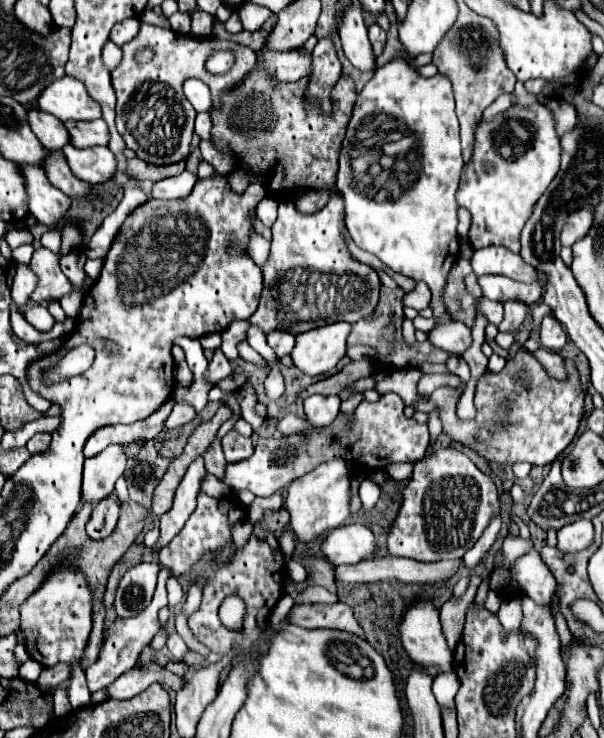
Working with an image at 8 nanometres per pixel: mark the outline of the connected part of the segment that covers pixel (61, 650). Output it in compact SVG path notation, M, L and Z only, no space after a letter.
M62 553L64 559L46 575L42 585L22 603L20 607L20 629L26 633L26 651L28 655L44 667L52 667L54 663L70 663L72 677L68 685L68 697L74 709L90 705L90 691L86 687L84 669L80 667L80 659L84 647L88 643L88 635L92 631L92 609L94 595L88 583L86 573L76 565L76 553Z

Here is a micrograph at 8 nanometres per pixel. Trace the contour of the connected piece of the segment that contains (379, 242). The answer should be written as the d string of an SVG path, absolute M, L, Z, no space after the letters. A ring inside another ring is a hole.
M390 61L390 63L386 63L386 65L384 65L384 67L378 67L378 69L376 69L376 73L374 73L374 77L372 77L372 79L370 79L370 81L368 81L368 83L366 83L366 87L364 87L364 89L362 89L362 93L360 93L360 95L358 95L358 101L356 101L356 105L354 105L354 111L352 111L352 119L350 119L350 123L348 123L348 129L346 129L346 137L344 137L344 143L342 143L342 153L340 153L340 169L338 169L338 181L336 181L336 187L338 187L338 191L340 191L340 195L342 195L342 197L344 197L344 201L346 201L346 227L348 227L348 233L350 233L350 237L352 237L352 239L354 239L354 243L356 243L356 245L358 245L358 247L360 247L360 249L364 249L364 251L368 251L368 253L374 253L374 255L376 255L376 257L378 257L378 259L380 259L380 261L382 261L382 263L384 263L384 265L388 265L388 267L390 267L390 269L392 269L392 271L396 271L396 273L402 273L402 275L406 275L406 277L412 277L412 279L414 279L414 281L424 281L424 283L426 283L426 285L428 285L428 287L430 287L430 291L432 291L432 301L430 301L430 309L432 309L432 311L434 311L434 319L442 319L442 315L446 315L446 305L444 305L444 297L442 297L442 295L444 295L444 287L446 287L446 275L448 275L448 271L450 271L450 269L452 269L452 265L454 265L454 261L456 261L456 259L458 259L458 249L460 249L460 247L458 247L458 233L456 233L456 223L458 223L458 217L456 217L456 209L458 209L458 203L456 203L456 197L454 197L454 195L456 195L456 189L458 189L458 181L460 181L460 173L462 173L462 167L464 167L464 161L462 161L462 151L460 151L460 135L458 135L458 117L456 117L456 113L454 113L454 95L452 95L452 85L450 85L450 81L448 81L448 79L446 79L446 77L444 77L444 79L442 79L442 75L434 75L434 77L428 77L428 79L426 79L426 77L420 77L420 75L418 75L418 73L416 73L416 71L414 71L414 69L412 69L412 67L410 67L410 65L408 65L408 63L398 63L398 61ZM402 137L410 137L410 139L412 139L412 147L410 147L410 149L408 149L408 151L402 151L402 153L400 153L400 155L396 155L396 157L388 157L388 155L384 155L384 151L382 151L382 147L384 147L384 145L386 145L386 143L392 143L392 141L400 141L400 139L402 139ZM376 169L378 169L378 171L386 171L386 179L362 179L362 177L364 177L364 175L370 175L370 177L372 177L372 175L374 175L374 177L376 177L376 175L380 175L380 173L376 173Z

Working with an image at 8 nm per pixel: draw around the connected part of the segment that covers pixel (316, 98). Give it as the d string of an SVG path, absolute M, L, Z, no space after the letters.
M326 35L318 41L318 45L312 51L312 65L314 71L310 75L310 91L308 91L308 103L318 105L326 113L330 113L330 89L338 81L342 73L342 63L336 55L332 35Z

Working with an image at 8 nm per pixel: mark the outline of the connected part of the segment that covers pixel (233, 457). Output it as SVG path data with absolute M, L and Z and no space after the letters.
M228 431L222 437L222 449L228 463L238 463L242 459L248 459L254 453L254 443L250 437L238 435L236 431Z

